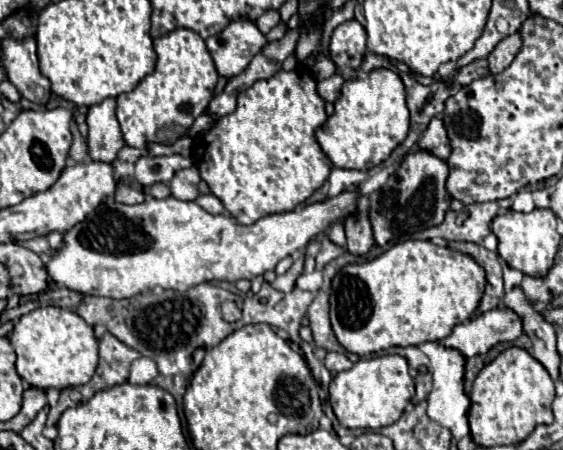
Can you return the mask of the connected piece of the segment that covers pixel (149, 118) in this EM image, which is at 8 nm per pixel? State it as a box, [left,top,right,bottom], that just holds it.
[118,30,218,148]

